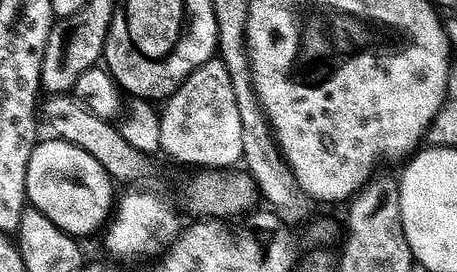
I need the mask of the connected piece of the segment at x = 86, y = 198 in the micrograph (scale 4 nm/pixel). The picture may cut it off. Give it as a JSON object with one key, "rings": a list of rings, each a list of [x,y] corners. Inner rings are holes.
{"rings":[[[48,137],[45,143],[44,140],[37,142],[28,166],[26,199],[67,235],[92,235],[109,222],[114,211],[112,187],[114,180],[98,161],[94,161],[94,157],[90,157],[90,153],[86,153],[86,149],[78,149],[78,145],[70,145],[55,137]]]}

